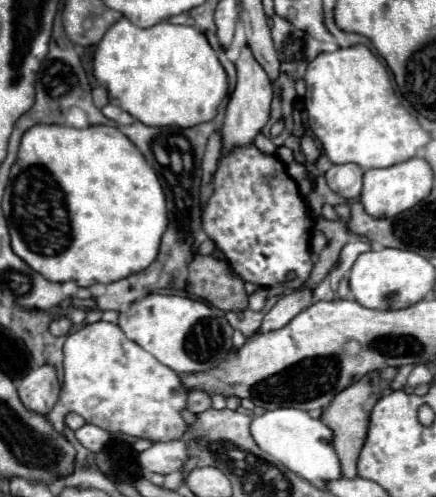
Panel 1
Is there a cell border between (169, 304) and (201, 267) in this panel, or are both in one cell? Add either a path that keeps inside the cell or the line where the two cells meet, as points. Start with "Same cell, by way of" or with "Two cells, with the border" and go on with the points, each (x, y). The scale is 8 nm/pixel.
Two cells, with the border (187, 294), (191, 295), (191, 297), (194, 297), (196, 299), (208, 302), (210, 306), (214, 306), (214, 308), (220, 310), (220, 312), (223, 313)

